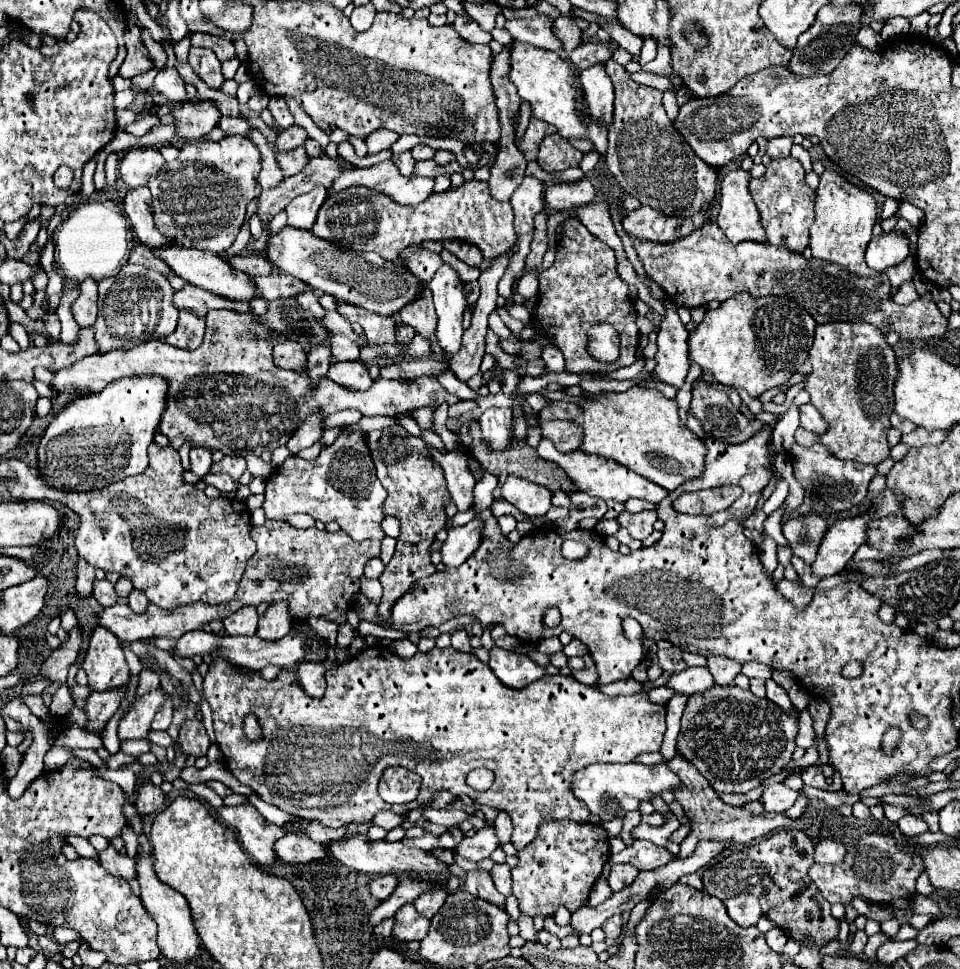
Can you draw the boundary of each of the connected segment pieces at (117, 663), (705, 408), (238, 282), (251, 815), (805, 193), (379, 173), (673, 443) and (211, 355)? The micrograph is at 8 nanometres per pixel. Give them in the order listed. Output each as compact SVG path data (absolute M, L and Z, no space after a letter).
M105 627L91 633L83 669L91 691L111 691L129 683L129 667L119 639Z
M701 379L693 385L691 411L703 423L707 435L725 443L743 443L763 429L761 421L751 421L735 409L727 393L707 385Z
M171 243L171 247L159 247L159 249L151 249L155 257L163 259L181 279L185 279L187 283L207 289L211 293L217 293L221 297L227 299L235 299L235 301L251 301L255 297L255 287L251 283L251 277L245 275L243 271L235 271L231 269L231 265L221 259L219 255L211 253L211 251L201 251L201 249L187 249L179 243Z
M243 803L237 807L221 807L217 809L219 817L233 827L243 843L243 847L253 855L253 859L261 865L271 865L275 861L273 843L285 835L279 825L273 825L259 815L259 811L251 803Z
M793 157L775 159L767 165L767 171L749 181L749 191L761 213L761 223L767 231L771 245L783 245L793 253L803 253L809 247L809 227L813 223L815 191L805 183L805 171Z
M383 161L369 169L345 171L343 175L339 175L339 179L335 179L327 193L335 195L351 185L363 185L373 191L383 191L401 205L419 205L433 193L431 177L403 177L391 161Z
M631 387L625 393L601 393L601 395L589 395L589 397L591 401L581 403L583 413L575 417L575 423L581 425L585 431L581 451L593 453L605 459L613 459L623 467L635 471L637 475L649 479L651 483L663 487L665 491L675 491L681 483L703 475L703 463L707 455L705 443L693 431L681 425L679 405L675 399L667 399L657 389L641 389L641 387Z
M211 309L207 315L207 333L205 341L195 351L181 351L173 345L167 345L163 341L147 341L133 349L115 349L107 353L97 353L83 357L81 361L75 361L71 367L65 367L61 371L55 371L53 381L49 383L51 389L57 393L99 393L103 391L109 381L115 381L125 375L163 375L169 381L169 399L167 409L161 419L159 431L169 437L169 445L179 451L183 443L219 449L225 455L261 455L263 451L275 451L277 447L285 445L287 439L295 433L295 427L303 423L311 411L321 415L331 415L343 409L357 409L363 415L395 415L395 413L409 413L419 407L435 407L439 403L457 403L459 399L451 393L447 393L431 375L421 375L413 381L391 381L391 379L379 379L373 383L369 391L351 391L345 389L331 379L321 379L319 387L313 389L309 375L301 375L287 369L277 369L273 365L271 357L271 335L261 329L257 335L249 331L249 325L253 321L253 315L241 315L235 311L225 309Z

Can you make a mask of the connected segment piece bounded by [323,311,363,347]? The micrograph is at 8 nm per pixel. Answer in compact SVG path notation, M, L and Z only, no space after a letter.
M327 311L325 317L323 317L323 321L325 321L325 327L327 327L333 335L347 335L347 337L353 339L355 343L359 343L359 347L363 347L363 341L361 341L361 339L353 333L353 329L349 327L349 321L343 319L337 311Z

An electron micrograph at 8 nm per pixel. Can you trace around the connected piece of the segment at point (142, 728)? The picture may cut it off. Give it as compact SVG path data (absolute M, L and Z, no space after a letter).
M155 689L155 691L141 695L139 699L135 699L133 707L125 715L125 719L119 723L119 741L121 743L129 741L129 739L147 739L153 715L165 701L163 695L165 695L163 689Z

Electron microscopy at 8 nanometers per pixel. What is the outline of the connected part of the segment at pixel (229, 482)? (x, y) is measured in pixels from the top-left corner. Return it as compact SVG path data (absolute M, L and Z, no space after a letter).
M207 473L207 475L203 477L203 481L205 481L207 485L217 487L221 493L235 493L235 491L239 489L239 483L233 481L229 475L223 475L223 473L215 473L215 475Z

